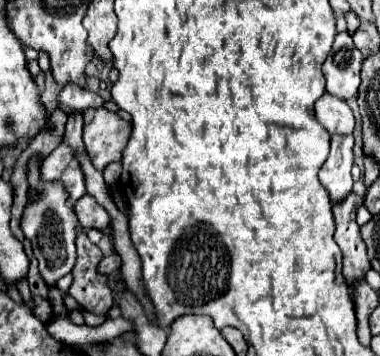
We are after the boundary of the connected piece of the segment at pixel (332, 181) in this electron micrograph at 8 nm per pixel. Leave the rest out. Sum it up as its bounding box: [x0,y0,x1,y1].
[319,136,353,204]

